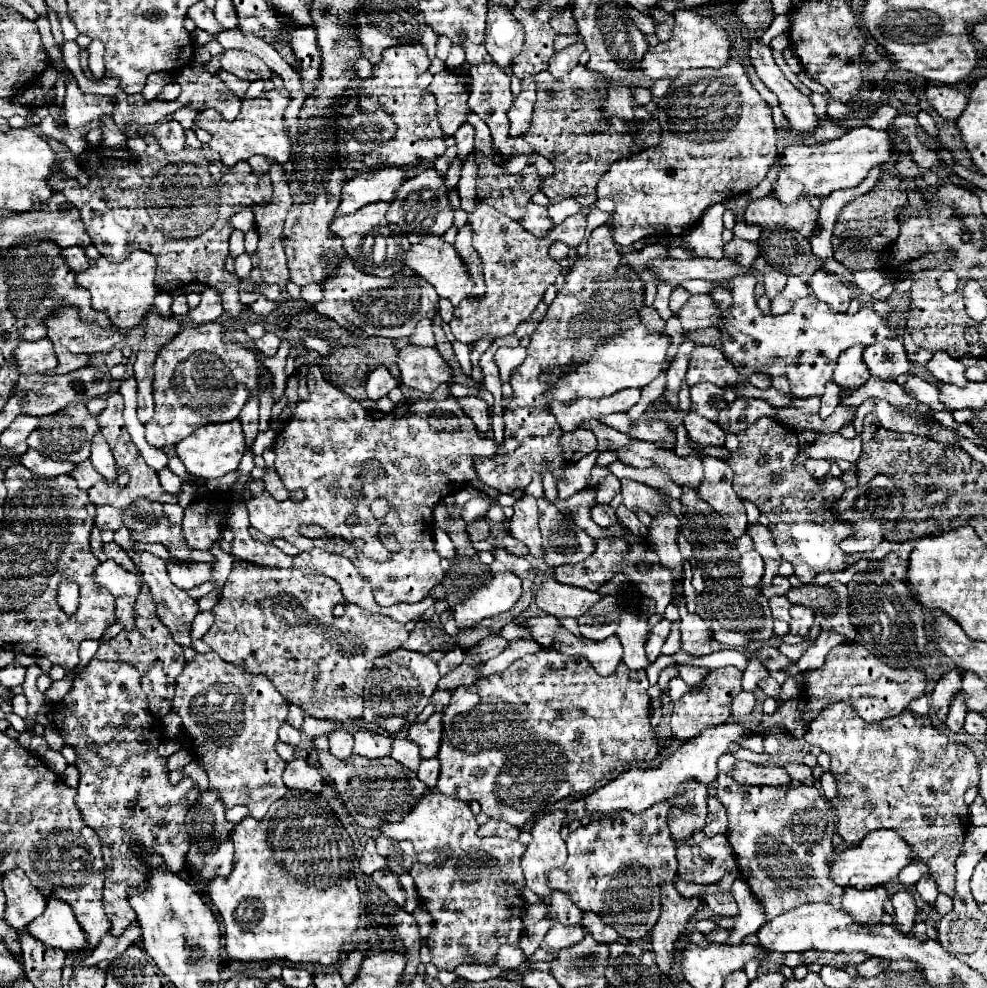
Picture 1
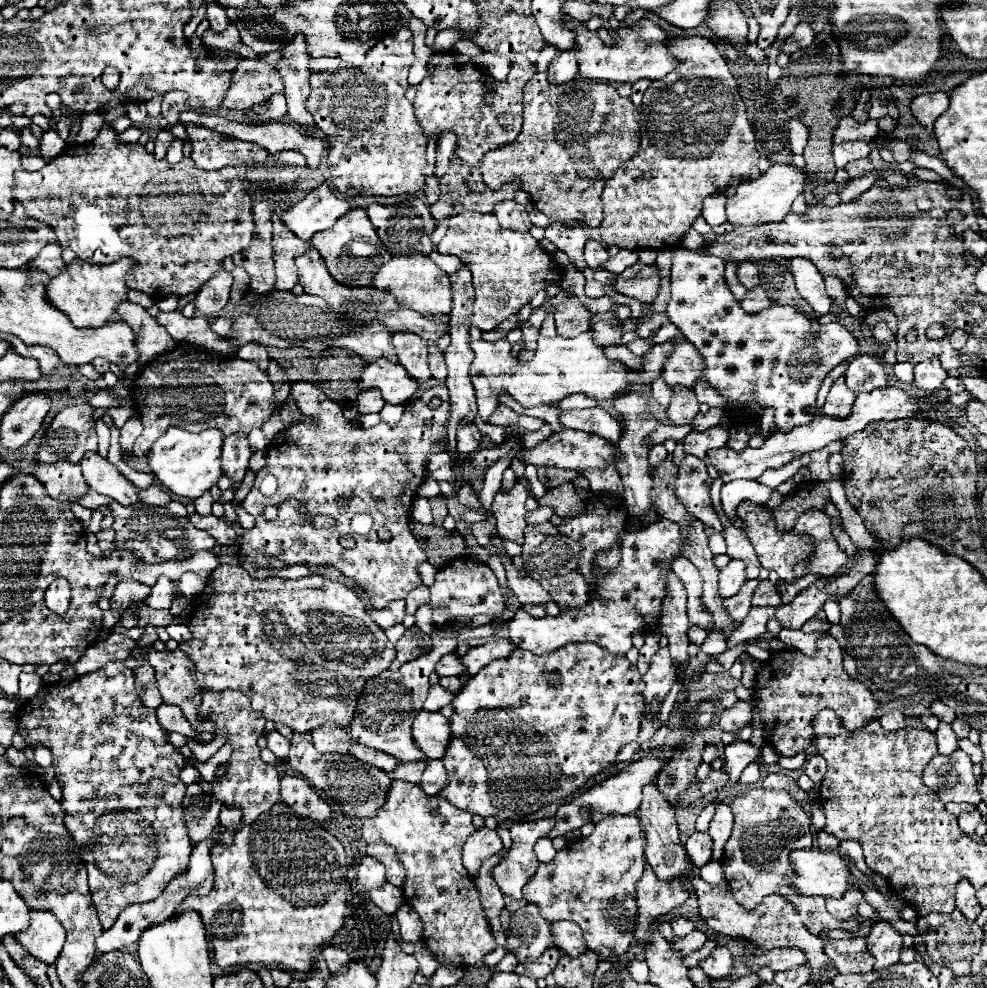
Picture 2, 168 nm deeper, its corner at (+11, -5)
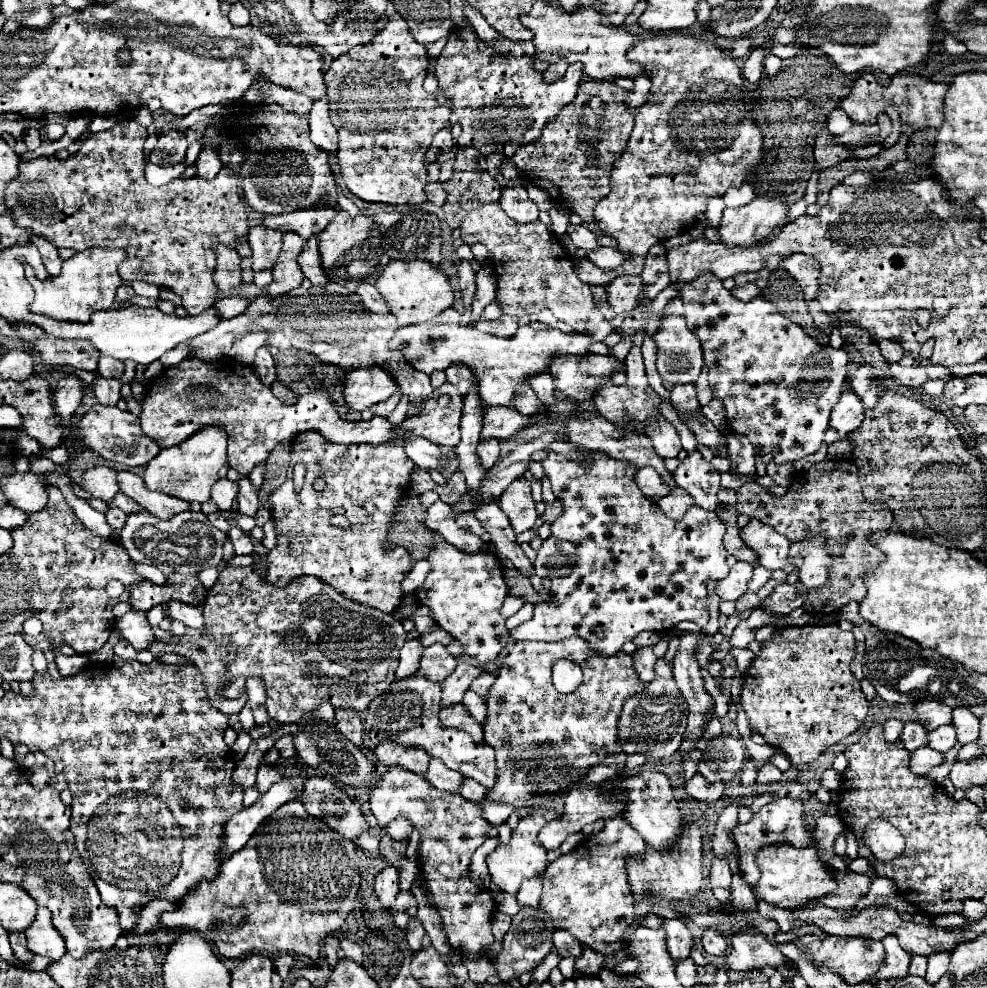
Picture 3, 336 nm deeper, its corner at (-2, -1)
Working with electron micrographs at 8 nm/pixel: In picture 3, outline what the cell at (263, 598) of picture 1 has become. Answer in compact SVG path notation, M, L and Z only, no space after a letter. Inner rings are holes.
M254 566L224 568L216 584L208 590L202 612L204 628L186 632L176 644L176 652L192 658L200 672L208 670L208 686L204 684L204 688L208 688L212 700L220 696L214 686L224 684L224 678L262 678L268 696L268 714L282 724L300 722L304 714L316 710L322 702L330 702L334 710L366 710L368 704L378 694L390 690L390 684L396 680L398 654L406 642L406 630L392 614L356 604L356 600L340 596L336 588L312 576L300 576L300 580L292 580L288 588L272 588L258 576Z

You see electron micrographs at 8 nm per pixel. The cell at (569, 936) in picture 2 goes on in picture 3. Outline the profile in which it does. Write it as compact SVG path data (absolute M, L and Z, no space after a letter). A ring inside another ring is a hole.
M556 930L556 932L554 932L554 950L556 950L560 956L580 958L582 944L580 944L574 936L568 936L568 932Z

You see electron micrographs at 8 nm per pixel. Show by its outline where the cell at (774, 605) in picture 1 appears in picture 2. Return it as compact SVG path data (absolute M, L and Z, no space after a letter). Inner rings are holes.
M757 606L751 608L751 612L747 614L747 618L733 630L733 634L727 640L727 646L733 648L745 640L751 638L761 638L767 632L767 620L775 614L775 608L769 606Z

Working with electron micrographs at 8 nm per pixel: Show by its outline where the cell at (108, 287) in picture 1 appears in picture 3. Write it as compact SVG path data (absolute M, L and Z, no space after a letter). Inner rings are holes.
M88 248L84 252L76 252L72 258L64 260L62 272L44 282L36 280L34 290L36 298L32 304L32 312L46 314L56 320L74 320L88 322L90 316L98 310L110 310L116 298L116 290L122 284L118 274L118 266L128 258L124 250L108 250L108 248Z

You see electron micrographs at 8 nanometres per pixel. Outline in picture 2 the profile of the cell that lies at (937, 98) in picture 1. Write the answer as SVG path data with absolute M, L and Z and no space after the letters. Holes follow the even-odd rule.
M931 92L921 94L911 100L911 112L917 118L919 124L925 128L933 128L933 122L939 114L943 114L949 108L949 94L947 92Z

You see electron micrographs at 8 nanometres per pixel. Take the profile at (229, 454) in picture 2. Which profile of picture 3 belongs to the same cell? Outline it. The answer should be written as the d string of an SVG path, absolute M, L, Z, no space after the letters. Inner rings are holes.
M240 476L236 480L238 484L238 510L242 514L248 514L248 516L254 516L256 510L258 510L258 494L256 494L256 488L252 488L252 482L248 476Z

